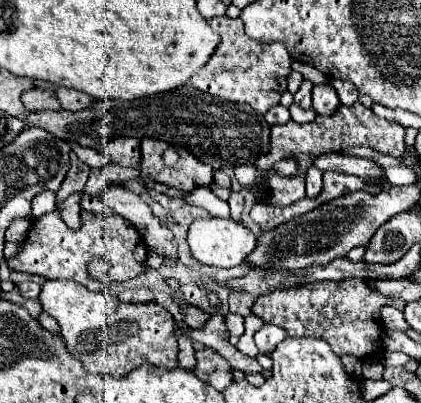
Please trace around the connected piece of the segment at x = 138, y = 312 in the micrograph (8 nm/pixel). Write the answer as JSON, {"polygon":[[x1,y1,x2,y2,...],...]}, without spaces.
{"polygon":[[47,281,39,299,43,309,57,319,71,355,91,373,123,377,143,363,167,369,179,365,173,315,159,303,121,303,109,293,89,291,73,281]]}

